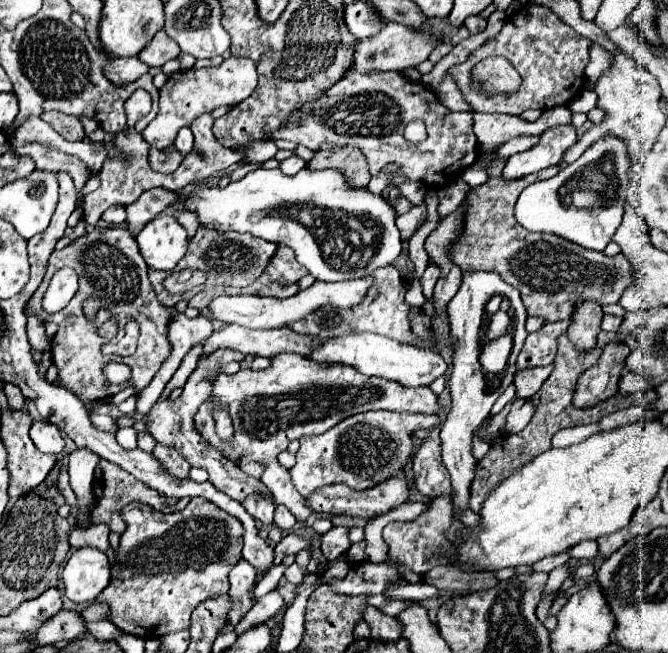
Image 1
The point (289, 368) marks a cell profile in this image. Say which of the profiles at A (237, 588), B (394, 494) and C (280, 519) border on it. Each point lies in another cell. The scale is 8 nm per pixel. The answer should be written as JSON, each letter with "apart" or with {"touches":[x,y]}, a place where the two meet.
{"A":"apart","B":{"touches":[309,505]},"C":{"touches":[290,511]}}

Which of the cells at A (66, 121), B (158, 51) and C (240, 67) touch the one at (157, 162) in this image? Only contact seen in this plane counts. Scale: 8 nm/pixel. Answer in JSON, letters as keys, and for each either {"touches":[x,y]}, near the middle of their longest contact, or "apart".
{"A":"apart","B":"apart","C":{"touches":[162,149]}}

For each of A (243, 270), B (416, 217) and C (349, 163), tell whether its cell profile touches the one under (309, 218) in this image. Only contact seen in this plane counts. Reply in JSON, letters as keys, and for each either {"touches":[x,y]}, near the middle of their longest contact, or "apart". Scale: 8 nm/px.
{"A":{"touches":[240,232]},"B":{"touches":[398,229]},"C":{"touches":[340,171]}}

